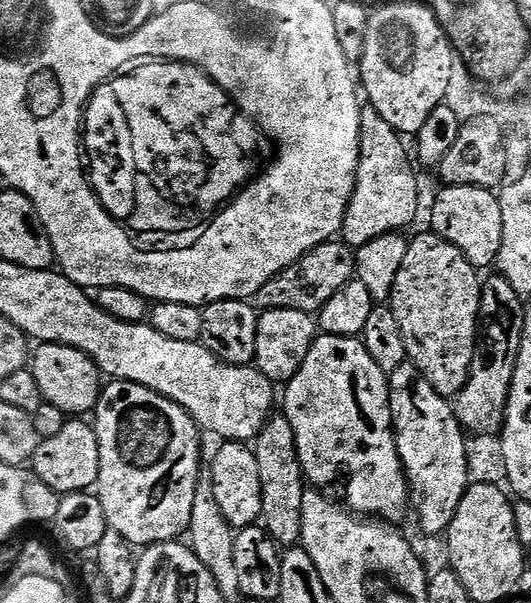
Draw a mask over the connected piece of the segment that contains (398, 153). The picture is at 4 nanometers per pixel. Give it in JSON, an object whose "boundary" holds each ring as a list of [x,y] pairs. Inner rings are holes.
{"boundary":[[[370,107],[364,108],[361,115],[361,143],[359,144],[359,164],[355,170],[355,193],[347,204],[347,214],[341,234],[342,240],[352,247],[358,247],[377,239],[386,233],[407,231],[419,213],[419,181],[415,178],[416,166],[413,157],[407,154],[403,146],[404,138],[377,111]]]}

